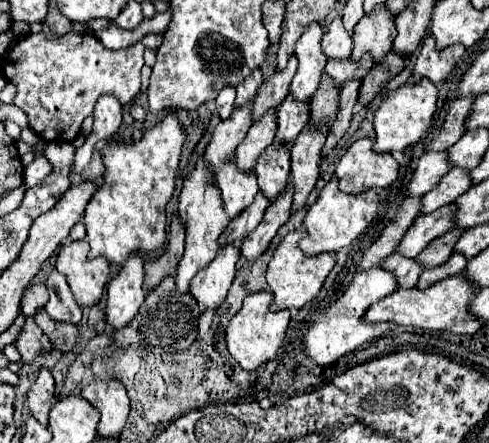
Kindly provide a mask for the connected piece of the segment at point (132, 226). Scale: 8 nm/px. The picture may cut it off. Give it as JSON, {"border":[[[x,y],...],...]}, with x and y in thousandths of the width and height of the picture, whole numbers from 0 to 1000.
{"border":[[[350,251],[301,291],[284,318],[207,318],[194,327],[211,350],[215,391],[207,422],[194,431],[170,481],[186,585],[215,576],[223,594],[247,598],[268,571],[309,576],[337,553],[337,463],[358,427],[358,391],[374,318],[374,282]]]}

